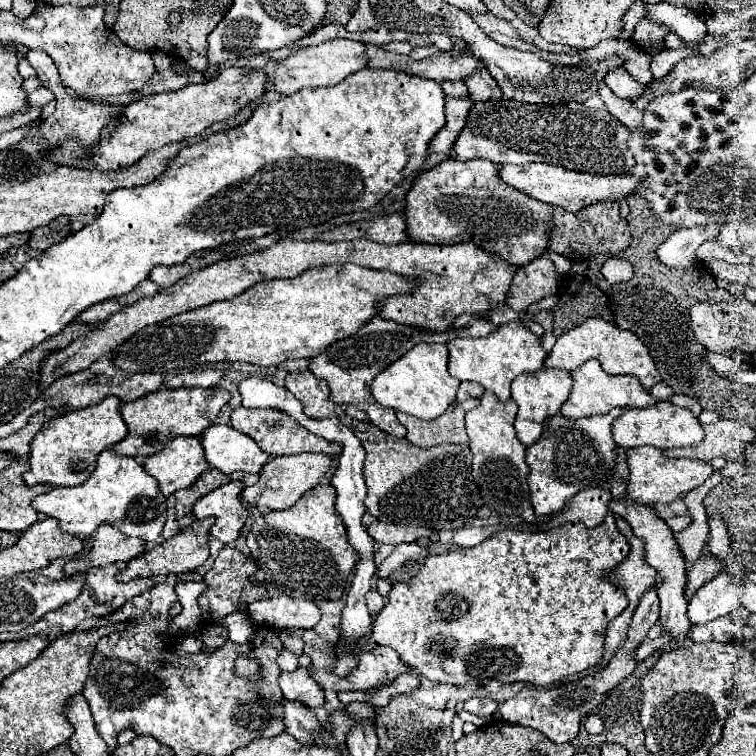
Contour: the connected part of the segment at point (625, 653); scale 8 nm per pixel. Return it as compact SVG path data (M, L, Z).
M652 588L642 596L642 602L640 602L630 626L628 626L628 638L624 640L622 648L618 648L618 652L612 656L608 666L604 666L600 672L596 672L592 676L586 676L582 680L576 680L576 682L570 682L570 684L564 684L564 686L558 686L558 688L548 688L548 690L544 690L544 688L522 688L514 698L500 704L498 712L494 714L496 720L536 728L542 734L546 734L552 742L574 740L580 732L580 722L586 716L590 716L592 710L600 704L602 694L606 694L610 688L620 684L636 668L634 652L640 646L640 642L644 640L650 626L658 620L658 612L660 612L660 600L658 600L658 594L656 594L656 588Z

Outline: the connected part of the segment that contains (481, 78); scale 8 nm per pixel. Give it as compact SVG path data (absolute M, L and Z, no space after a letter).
M482 66L476 72L472 72L470 76L464 78L464 84L470 92L470 96L478 102L486 102L486 100L500 100L502 98L502 90L498 88L498 84L494 82L494 78L488 74L488 70Z

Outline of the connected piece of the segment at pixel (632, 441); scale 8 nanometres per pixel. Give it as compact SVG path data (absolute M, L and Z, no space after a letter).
M658 402L650 408L626 408L612 424L612 438L624 450L646 446L646 444L656 446L660 450L668 450L668 448L694 446L694 444L702 442L704 430L702 430L698 418L690 410L674 406L670 402Z

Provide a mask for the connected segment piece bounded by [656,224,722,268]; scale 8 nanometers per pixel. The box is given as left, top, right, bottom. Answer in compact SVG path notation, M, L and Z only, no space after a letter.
M720 224L680 228L656 250L658 260L662 260L666 266L676 266L676 268L692 266L694 262L698 262L696 258L698 246L706 240L716 240L720 230L722 230Z

